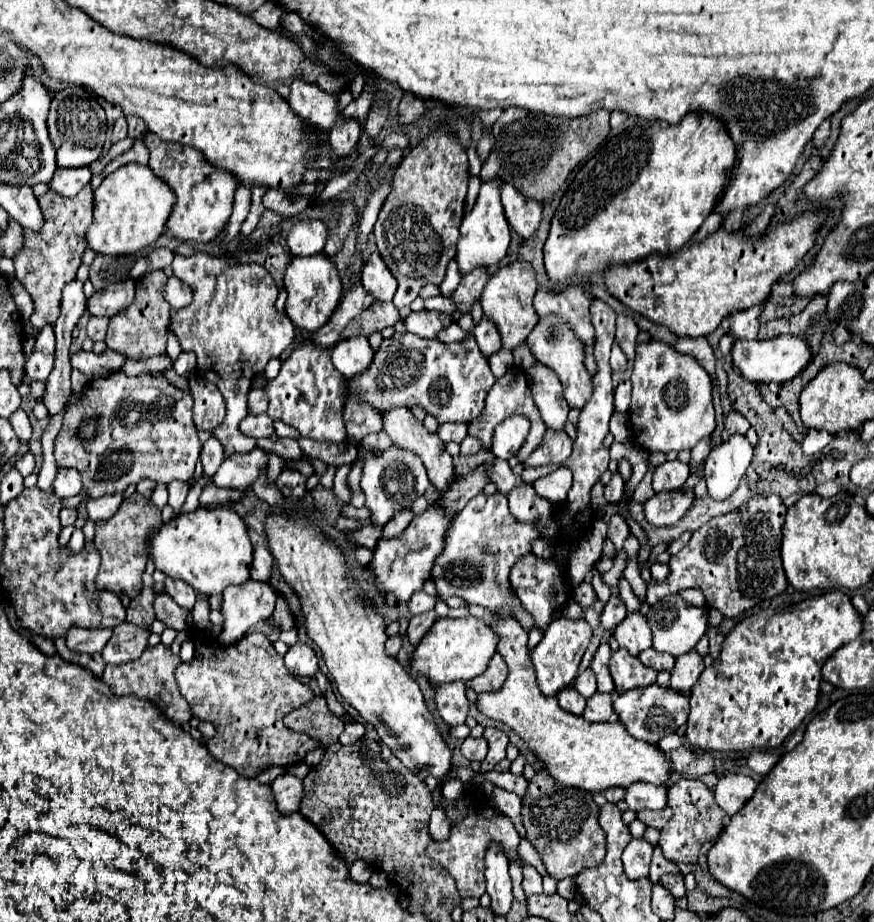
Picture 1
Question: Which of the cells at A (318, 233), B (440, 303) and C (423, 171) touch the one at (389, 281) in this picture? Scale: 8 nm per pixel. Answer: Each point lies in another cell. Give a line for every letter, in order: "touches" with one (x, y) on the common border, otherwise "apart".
A: apart
B: apart
C: touches (390, 272)

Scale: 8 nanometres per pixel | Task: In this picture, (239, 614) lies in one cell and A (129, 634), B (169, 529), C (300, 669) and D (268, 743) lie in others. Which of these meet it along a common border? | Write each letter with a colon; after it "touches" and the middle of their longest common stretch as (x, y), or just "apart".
A: apart
B: touches (235, 584)
C: apart
D: touches (231, 644)

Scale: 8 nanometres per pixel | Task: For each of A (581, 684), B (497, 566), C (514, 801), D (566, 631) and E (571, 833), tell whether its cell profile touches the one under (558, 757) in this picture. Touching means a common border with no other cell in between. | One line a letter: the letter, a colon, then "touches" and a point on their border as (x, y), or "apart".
A: apart
B: touches (512, 617)
C: apart
D: touches (535, 678)
E: touches (564, 786)

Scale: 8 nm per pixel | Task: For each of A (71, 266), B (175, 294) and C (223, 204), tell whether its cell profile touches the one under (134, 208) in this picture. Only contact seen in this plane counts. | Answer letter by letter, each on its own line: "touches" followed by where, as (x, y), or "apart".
A: touches (90, 225)
B: apart
C: touches (170, 188)

